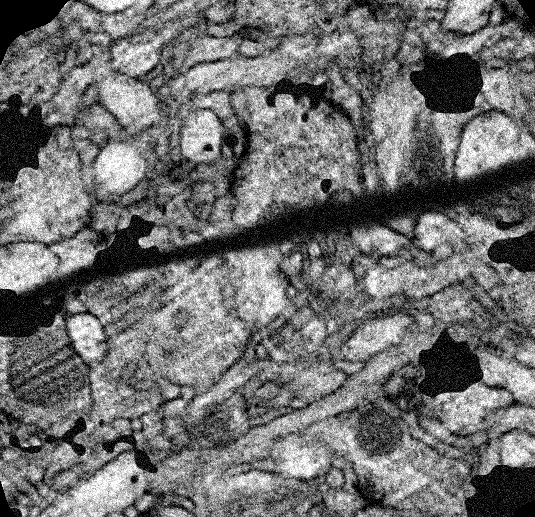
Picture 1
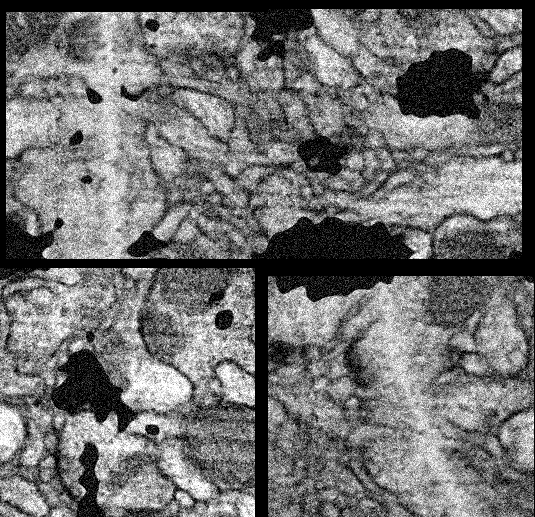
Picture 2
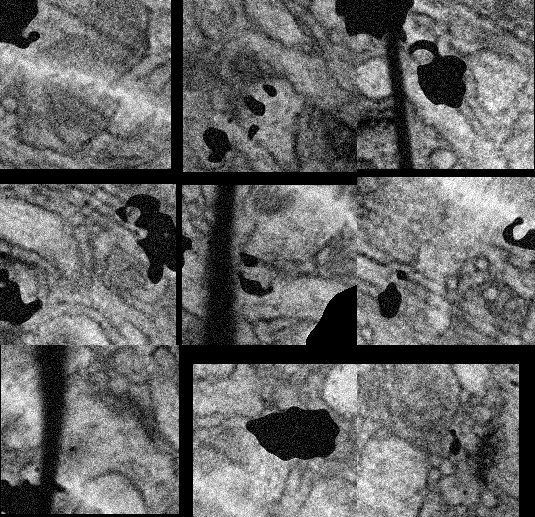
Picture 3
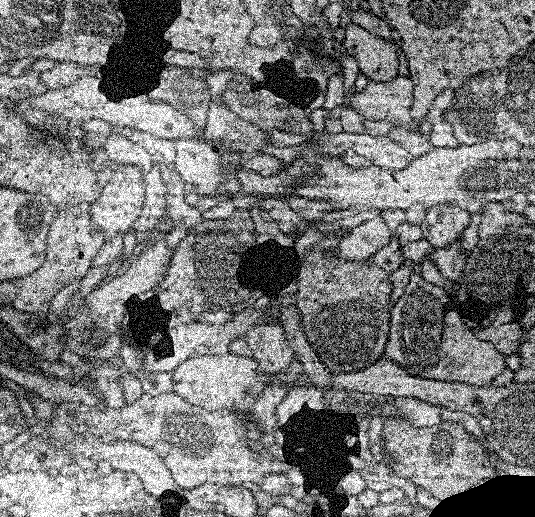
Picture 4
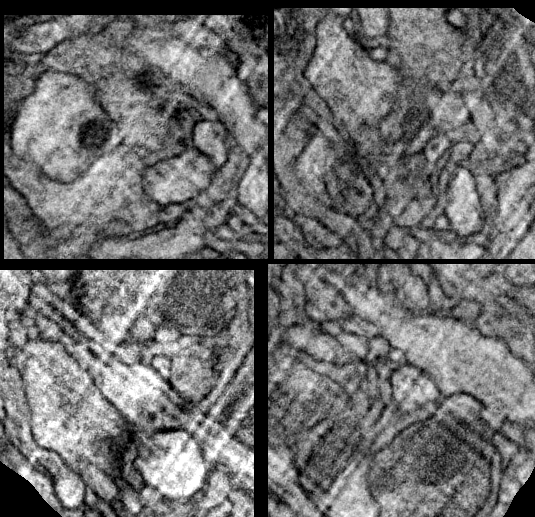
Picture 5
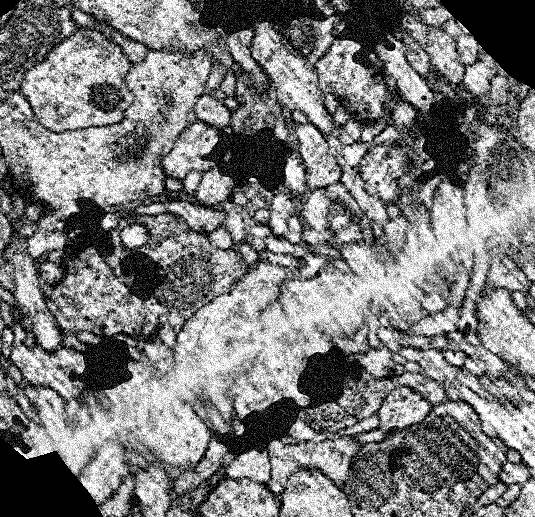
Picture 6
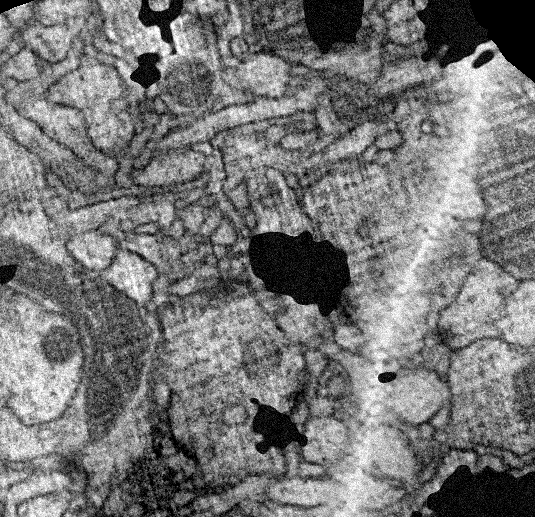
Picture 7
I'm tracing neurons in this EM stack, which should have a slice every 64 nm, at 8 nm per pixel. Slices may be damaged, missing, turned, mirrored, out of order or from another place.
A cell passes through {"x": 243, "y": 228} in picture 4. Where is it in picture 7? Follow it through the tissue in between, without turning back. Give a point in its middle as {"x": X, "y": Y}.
{"x": 226, "y": 351}

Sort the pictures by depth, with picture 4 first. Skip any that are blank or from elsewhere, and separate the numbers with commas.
4, 5, 2, 6, 3, 1, 7

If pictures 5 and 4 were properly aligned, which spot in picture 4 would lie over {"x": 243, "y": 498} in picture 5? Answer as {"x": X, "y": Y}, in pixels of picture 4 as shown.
{"x": 384, "y": 407}

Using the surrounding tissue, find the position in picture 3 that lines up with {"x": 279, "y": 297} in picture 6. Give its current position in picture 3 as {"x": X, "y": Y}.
{"x": 447, "y": 219}

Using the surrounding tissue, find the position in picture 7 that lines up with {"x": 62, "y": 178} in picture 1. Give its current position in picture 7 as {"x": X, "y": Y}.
{"x": 471, "y": 401}

